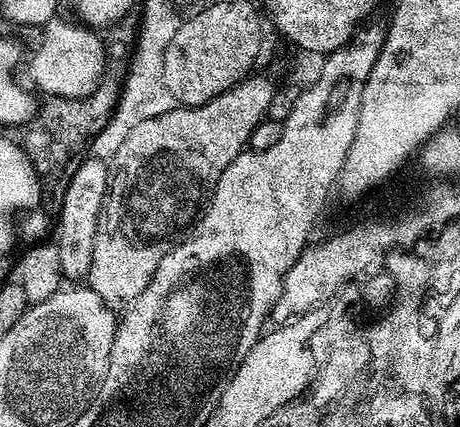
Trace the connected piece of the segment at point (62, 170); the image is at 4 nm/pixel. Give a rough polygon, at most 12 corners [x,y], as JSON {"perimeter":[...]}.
{"perimeter":[[105,33],[114,81],[80,98],[52,96],[21,125],[45,187],[66,191],[113,117],[132,40]]}

